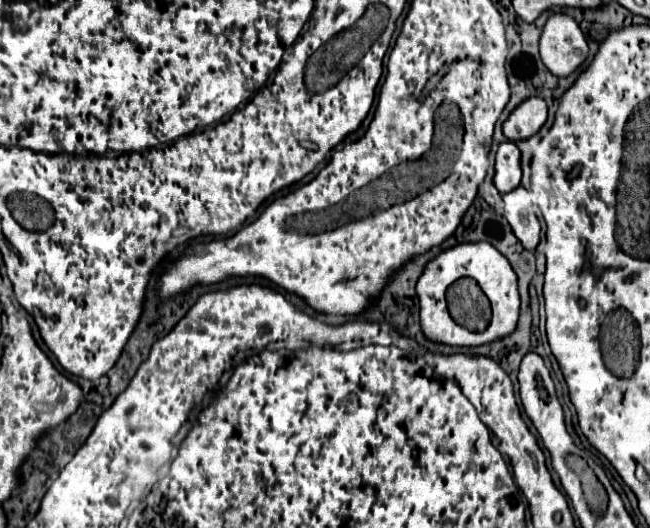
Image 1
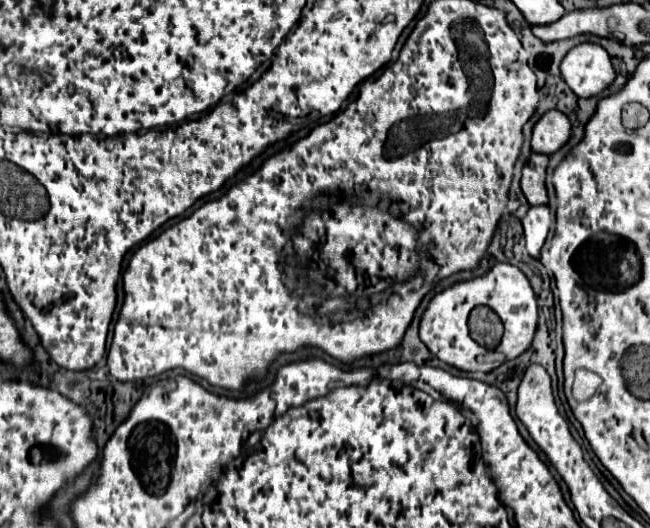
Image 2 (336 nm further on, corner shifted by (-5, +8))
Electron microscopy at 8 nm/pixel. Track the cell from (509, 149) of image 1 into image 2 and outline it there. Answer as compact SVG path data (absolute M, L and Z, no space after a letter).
M533 152L523 166L521 176L521 190L531 206L547 204L547 190L545 190L545 168L547 168L547 156Z

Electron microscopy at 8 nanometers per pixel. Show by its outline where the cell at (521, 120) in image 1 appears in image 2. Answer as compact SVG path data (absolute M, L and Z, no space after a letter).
M549 110L533 126L531 148L533 152L539 152L539 154L553 154L569 140L569 136L571 136L569 118L563 112Z

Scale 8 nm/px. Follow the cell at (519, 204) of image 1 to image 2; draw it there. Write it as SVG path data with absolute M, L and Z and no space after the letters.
M531 206L523 218L523 230L525 230L525 242L527 242L527 252L531 256L539 256L547 234L551 226L551 212L547 206Z

